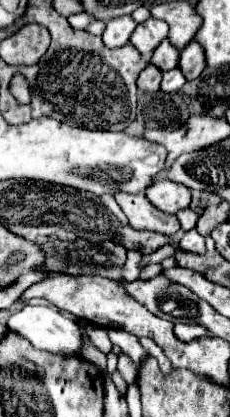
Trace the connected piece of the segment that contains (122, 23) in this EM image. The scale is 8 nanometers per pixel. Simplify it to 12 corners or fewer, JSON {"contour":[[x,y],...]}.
{"contour":[[131,16],[107,22],[103,42],[119,48],[129,42],[137,22]]}

